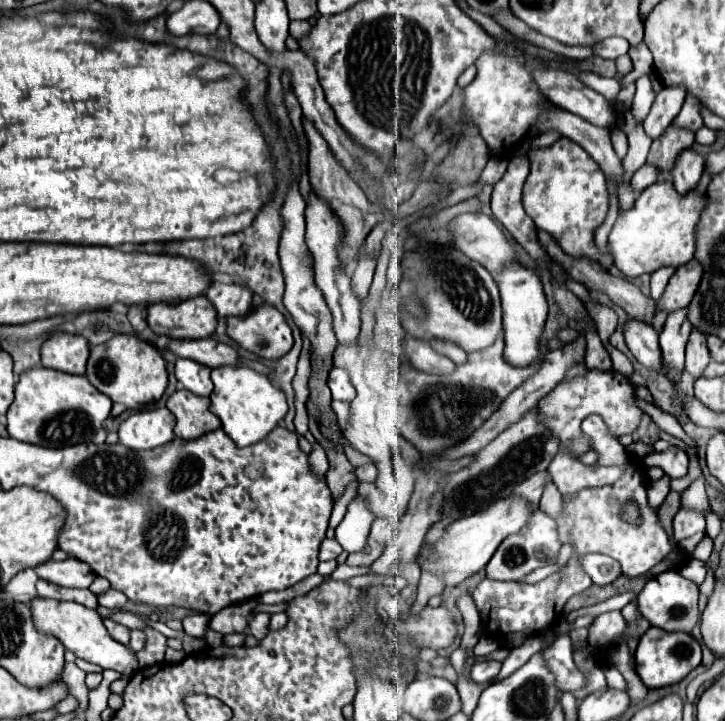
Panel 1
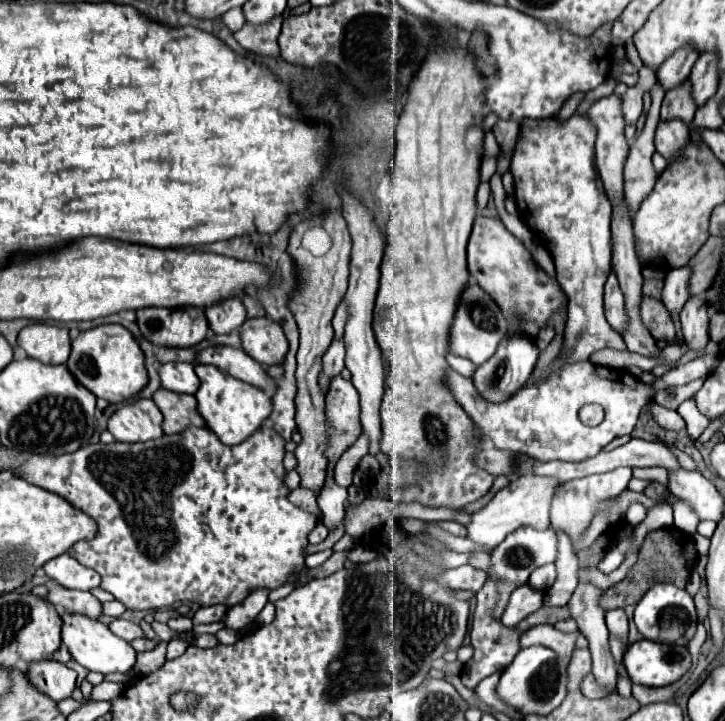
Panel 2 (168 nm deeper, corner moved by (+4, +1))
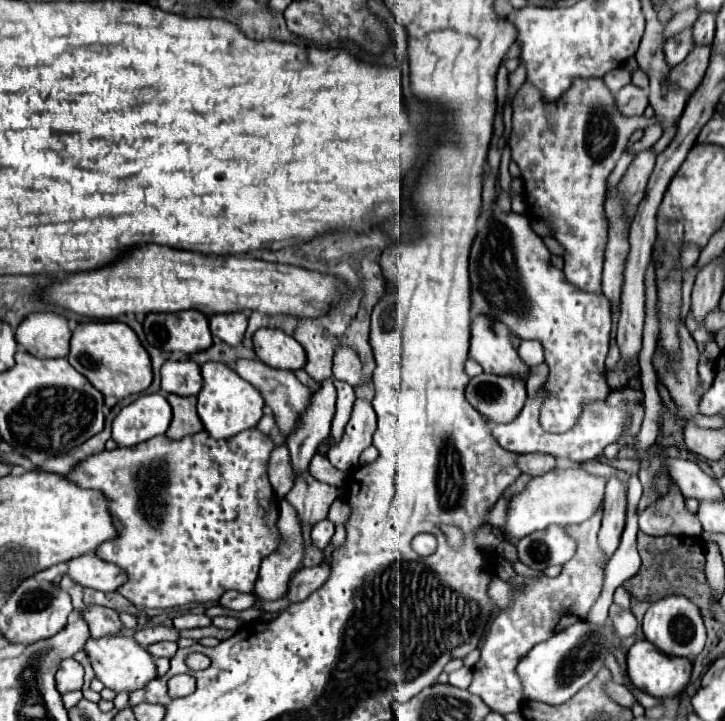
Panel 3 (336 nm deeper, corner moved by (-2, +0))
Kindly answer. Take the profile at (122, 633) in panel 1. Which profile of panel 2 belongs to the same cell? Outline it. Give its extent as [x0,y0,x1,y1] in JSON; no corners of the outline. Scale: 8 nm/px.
[110,618,144,642]

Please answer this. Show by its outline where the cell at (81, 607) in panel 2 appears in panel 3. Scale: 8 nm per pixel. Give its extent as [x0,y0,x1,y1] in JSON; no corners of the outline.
[82,605,122,637]

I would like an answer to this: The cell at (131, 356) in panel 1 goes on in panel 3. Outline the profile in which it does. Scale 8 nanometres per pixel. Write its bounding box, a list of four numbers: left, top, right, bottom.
[70,321,152,399]

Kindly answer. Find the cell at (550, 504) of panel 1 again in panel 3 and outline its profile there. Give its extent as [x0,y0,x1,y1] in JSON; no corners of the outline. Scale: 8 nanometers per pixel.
[516,621,614,705]

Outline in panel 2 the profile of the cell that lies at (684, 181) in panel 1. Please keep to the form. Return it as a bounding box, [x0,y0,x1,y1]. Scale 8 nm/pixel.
[656,120,690,160]

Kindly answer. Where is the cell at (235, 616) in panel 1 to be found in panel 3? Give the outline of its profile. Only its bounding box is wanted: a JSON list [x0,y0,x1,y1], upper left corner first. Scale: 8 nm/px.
[254,499,306,611]

